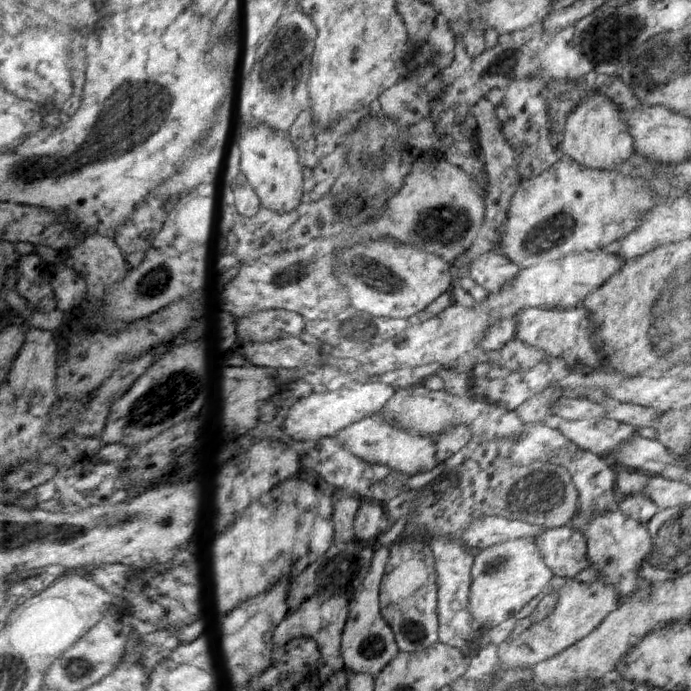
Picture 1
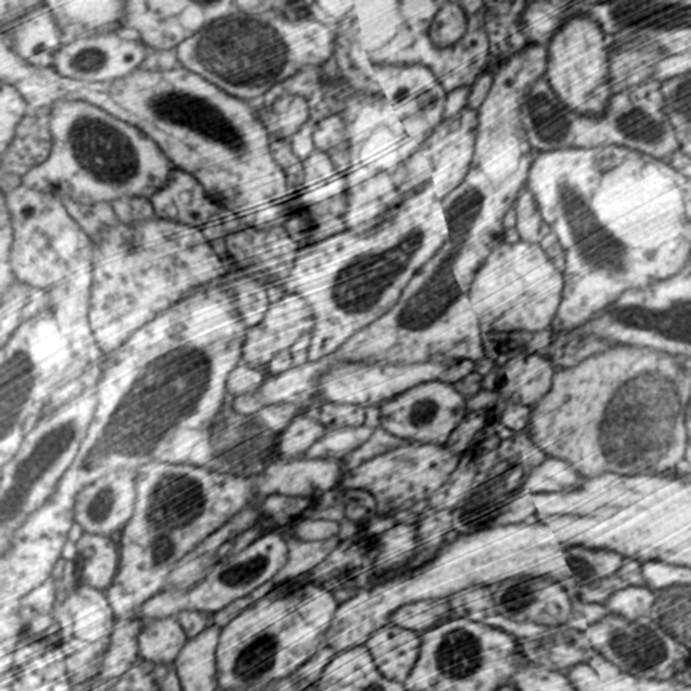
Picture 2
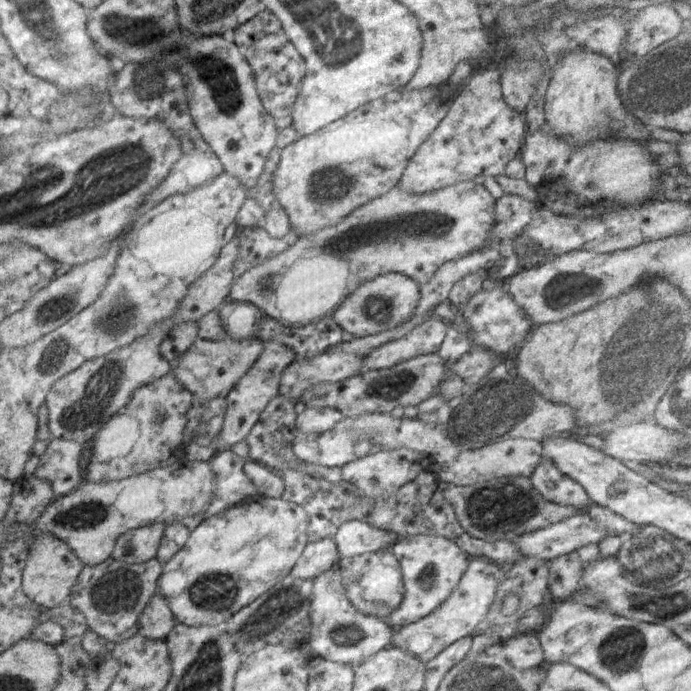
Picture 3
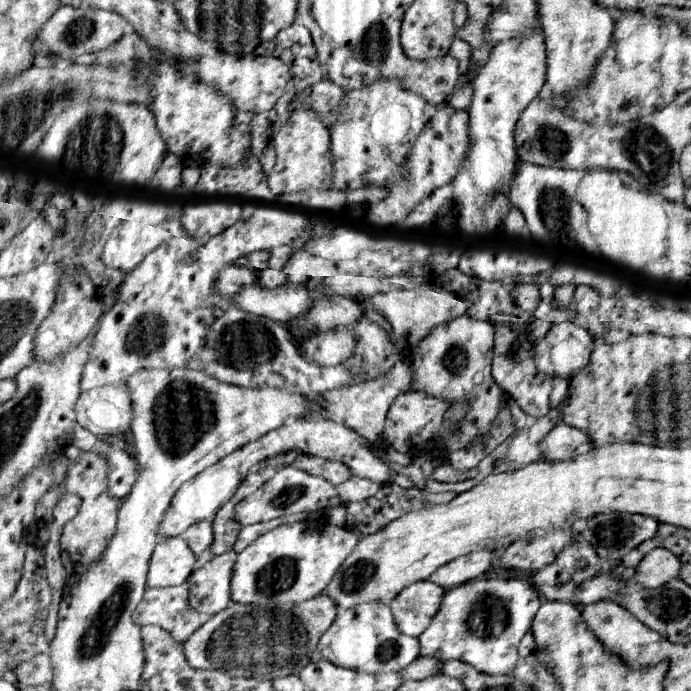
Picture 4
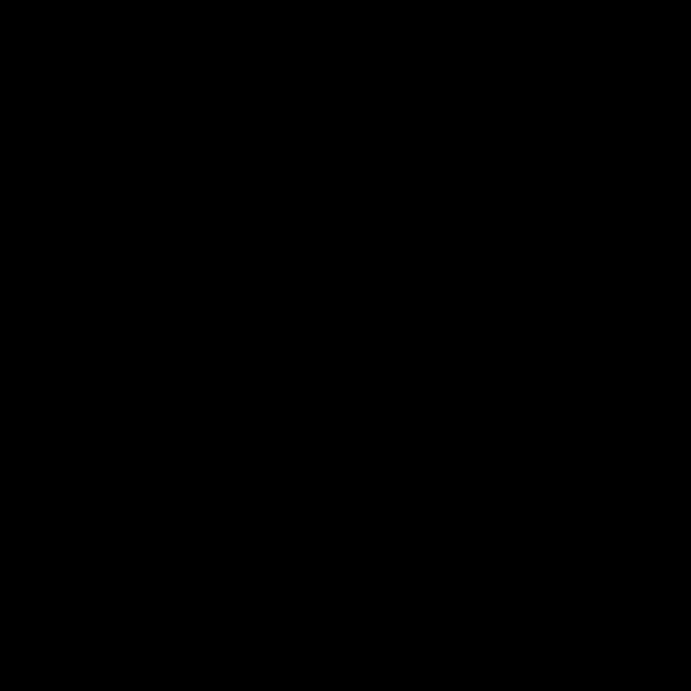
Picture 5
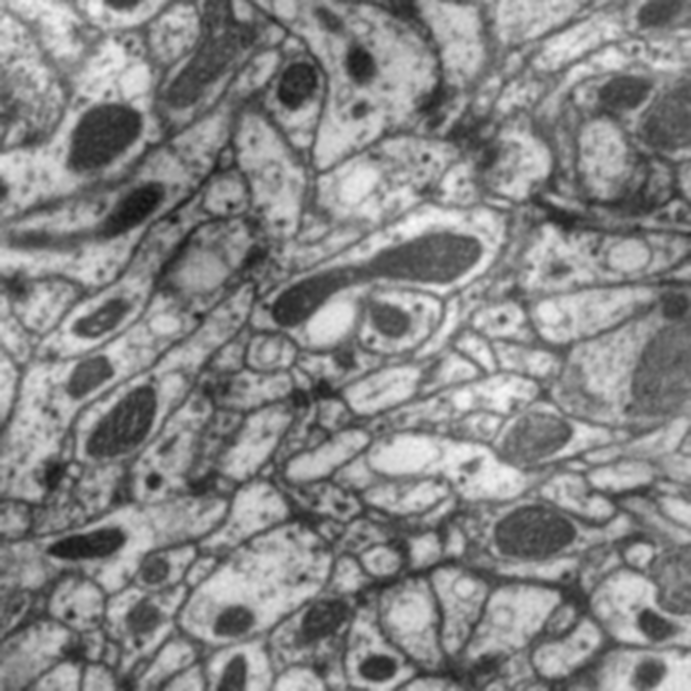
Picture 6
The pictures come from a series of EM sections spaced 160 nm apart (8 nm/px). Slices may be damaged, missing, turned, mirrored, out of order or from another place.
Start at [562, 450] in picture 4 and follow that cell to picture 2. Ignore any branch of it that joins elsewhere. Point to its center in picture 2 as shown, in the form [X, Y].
[555, 475]

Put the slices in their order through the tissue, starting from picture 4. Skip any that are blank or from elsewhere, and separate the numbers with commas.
4, 2, 3, 6, 1

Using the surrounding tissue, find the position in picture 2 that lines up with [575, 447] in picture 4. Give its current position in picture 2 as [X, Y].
[540, 476]

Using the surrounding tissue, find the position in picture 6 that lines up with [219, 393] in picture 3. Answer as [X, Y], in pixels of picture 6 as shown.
[246, 419]

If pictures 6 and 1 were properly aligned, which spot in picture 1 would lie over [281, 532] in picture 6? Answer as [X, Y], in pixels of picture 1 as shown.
[286, 488]

